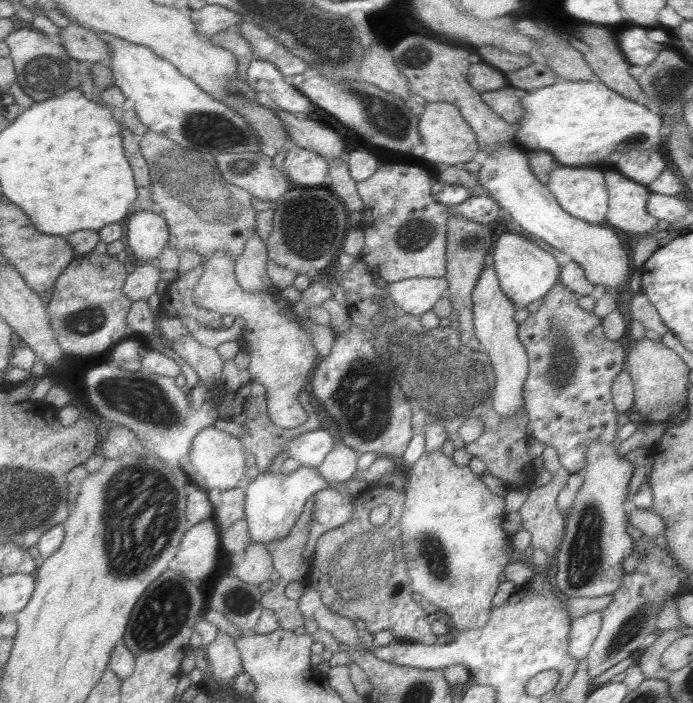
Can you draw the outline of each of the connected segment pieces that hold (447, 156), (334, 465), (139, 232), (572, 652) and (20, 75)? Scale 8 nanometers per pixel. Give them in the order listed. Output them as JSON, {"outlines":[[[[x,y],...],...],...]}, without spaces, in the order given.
{"outlines":[[[[445,102],[425,104],[425,110],[419,116],[419,138],[421,138],[421,144],[425,146],[423,160],[431,162],[433,166],[437,166],[437,164],[447,164],[447,166],[465,164],[465,162],[471,162],[481,150],[477,146],[477,136],[473,134],[469,124],[461,118],[459,110],[453,104],[445,104]]],[[[335,444],[335,448],[325,456],[323,464],[319,464],[319,474],[327,482],[347,482],[357,472],[359,454],[343,444]]],[[[135,210],[133,216],[125,222],[127,228],[127,246],[133,250],[139,264],[157,262],[157,254],[169,242],[169,226],[167,222],[149,210]]],[[[589,612],[579,620],[571,620],[569,656],[575,660],[587,658],[599,630],[601,630],[601,612]]],[[[21,28],[11,32],[7,38],[7,48],[9,56],[15,68],[15,84],[21,88],[23,94],[27,94],[33,102],[45,102],[51,98],[63,96],[65,90],[79,90],[87,100],[101,104],[99,96],[93,96],[93,78],[91,78],[91,66],[81,64],[73,58],[69,58],[67,50],[61,44],[55,44],[49,36],[37,32],[37,30],[27,30]]]]}

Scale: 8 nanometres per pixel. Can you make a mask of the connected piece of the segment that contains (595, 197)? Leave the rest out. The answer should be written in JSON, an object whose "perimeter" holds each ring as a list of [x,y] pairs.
{"perimeter":[[[557,166],[551,174],[549,174],[549,184],[547,184],[549,192],[555,196],[557,206],[567,212],[569,216],[583,220],[585,224],[593,224],[593,226],[601,226],[603,222],[607,222],[607,212],[609,212],[609,194],[605,188],[605,176],[603,172],[595,170],[595,168],[567,168],[567,166]]]}

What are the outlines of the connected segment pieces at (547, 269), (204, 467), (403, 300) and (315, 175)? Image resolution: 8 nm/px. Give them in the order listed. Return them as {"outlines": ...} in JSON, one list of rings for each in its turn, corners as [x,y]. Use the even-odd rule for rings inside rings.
{"outlines":[[[[501,234],[495,240],[495,248],[491,248],[489,254],[493,256],[493,266],[501,290],[517,308],[529,308],[533,302],[537,302],[537,298],[543,298],[559,282],[563,260],[557,254],[549,254],[531,244],[531,240],[525,234]]],[[[205,426],[201,428],[193,442],[191,442],[191,450],[189,450],[189,462],[195,470],[195,474],[199,474],[203,478],[203,484],[207,490],[211,488],[219,488],[219,490],[233,490],[237,486],[237,482],[245,476],[247,468],[245,468],[245,448],[241,444],[239,438],[223,432],[223,430],[217,430],[211,426]]],[[[411,278],[411,280],[399,280],[389,284],[385,290],[389,296],[389,302],[411,314],[411,316],[423,316],[425,312],[431,312],[433,306],[447,296],[449,282],[447,278]]],[[[293,146],[285,154],[285,174],[293,186],[325,186],[329,176],[329,162],[311,150]]]]}

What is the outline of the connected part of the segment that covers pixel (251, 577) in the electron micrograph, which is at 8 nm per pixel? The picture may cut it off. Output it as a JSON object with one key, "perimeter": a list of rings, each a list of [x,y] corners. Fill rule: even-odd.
{"perimeter":[[[251,544],[245,548],[243,562],[235,566],[235,578],[249,586],[261,586],[263,582],[269,582],[273,570],[273,560],[265,550],[267,544]]]}

